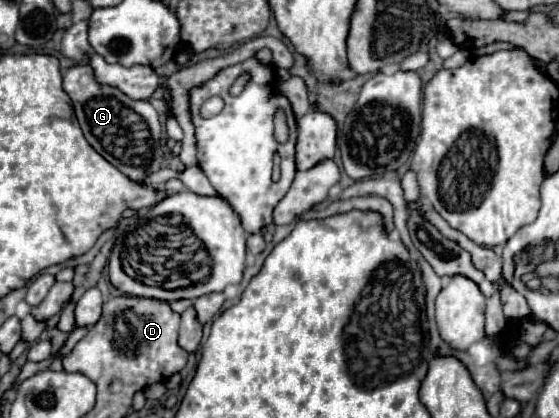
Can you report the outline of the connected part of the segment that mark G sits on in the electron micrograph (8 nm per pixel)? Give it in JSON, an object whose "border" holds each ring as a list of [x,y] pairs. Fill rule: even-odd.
{"border":[[[74,65],[66,71],[64,91],[68,93],[82,133],[92,149],[96,149],[108,163],[122,171],[132,181],[158,171],[164,163],[164,149],[160,147],[160,121],[158,113],[148,101],[136,101],[120,89],[100,85],[94,79],[90,65]]]}

